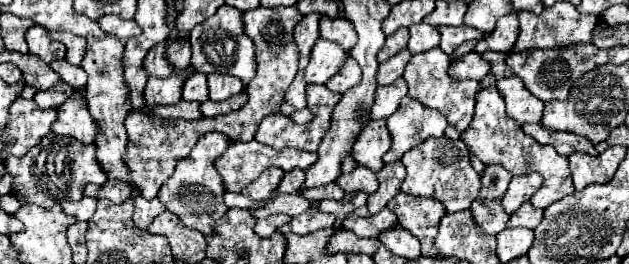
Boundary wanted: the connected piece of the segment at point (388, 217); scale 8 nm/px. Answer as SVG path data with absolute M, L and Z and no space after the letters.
M385 208L379 214L373 214L367 218L359 218L357 214L349 214L349 218L345 218L345 222L343 222L343 228L355 232L359 238L377 238L379 232L383 232L395 224L397 224L395 214L389 208Z

